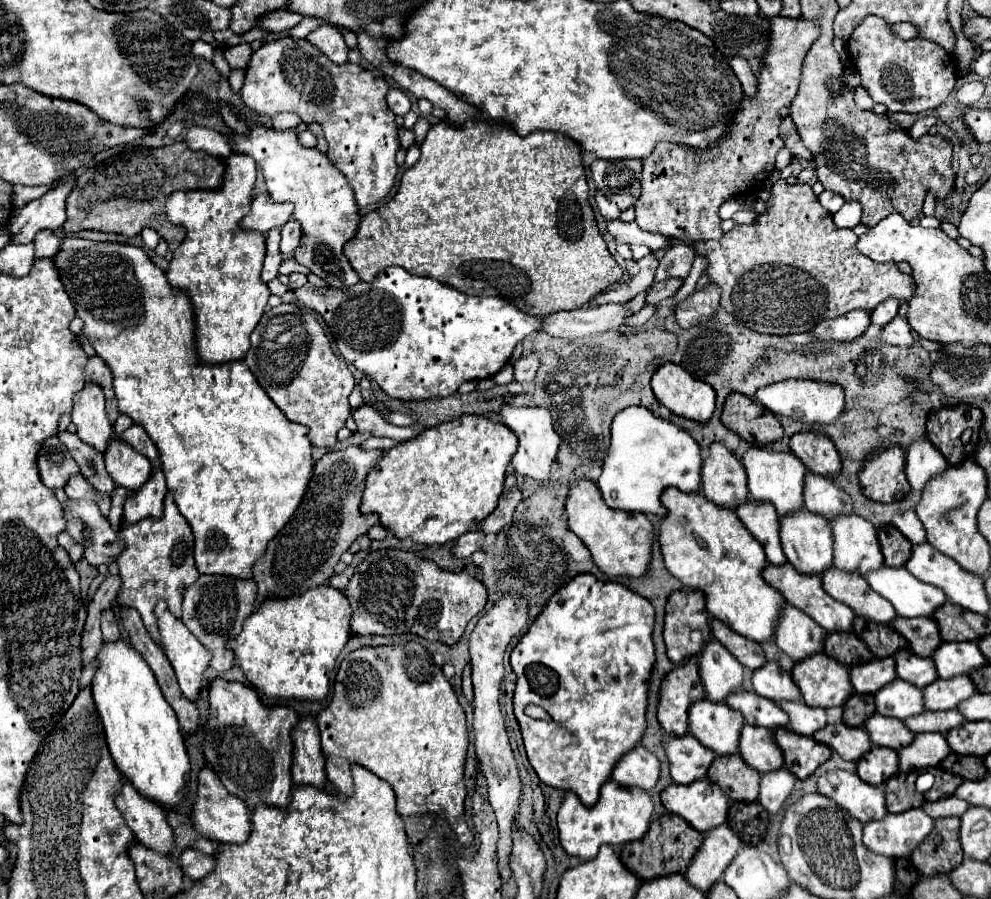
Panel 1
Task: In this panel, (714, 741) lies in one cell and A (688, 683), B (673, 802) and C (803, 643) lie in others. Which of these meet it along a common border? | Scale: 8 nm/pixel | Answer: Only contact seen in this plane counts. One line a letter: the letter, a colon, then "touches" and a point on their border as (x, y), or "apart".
A: touches (688, 710)
B: apart
C: apart

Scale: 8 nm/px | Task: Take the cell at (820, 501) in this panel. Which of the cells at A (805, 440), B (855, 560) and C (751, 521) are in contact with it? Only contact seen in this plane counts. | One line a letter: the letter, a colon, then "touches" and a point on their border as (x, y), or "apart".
A: touches (820, 473)
B: touches (841, 512)
C: apart

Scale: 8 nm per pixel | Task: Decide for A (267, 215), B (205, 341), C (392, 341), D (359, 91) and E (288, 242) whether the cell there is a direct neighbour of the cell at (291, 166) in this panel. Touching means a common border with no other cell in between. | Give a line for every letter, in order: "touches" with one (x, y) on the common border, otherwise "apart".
A: touches (282, 202)
B: touches (248, 155)
C: touches (343, 287)
D: touches (344, 177)
E: touches (301, 233)

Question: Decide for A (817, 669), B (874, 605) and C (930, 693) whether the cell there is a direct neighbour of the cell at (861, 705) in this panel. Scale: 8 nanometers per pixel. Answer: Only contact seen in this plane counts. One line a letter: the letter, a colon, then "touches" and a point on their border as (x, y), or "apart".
A: touches (846, 698)
B: apart
C: apart

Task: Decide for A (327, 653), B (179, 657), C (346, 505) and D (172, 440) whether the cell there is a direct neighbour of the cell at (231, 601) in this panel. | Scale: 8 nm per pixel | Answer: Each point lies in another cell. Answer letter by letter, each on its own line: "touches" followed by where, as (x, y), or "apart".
A: touches (236, 636)
B: touches (198, 640)
C: touches (256, 594)
D: touches (227, 575)

